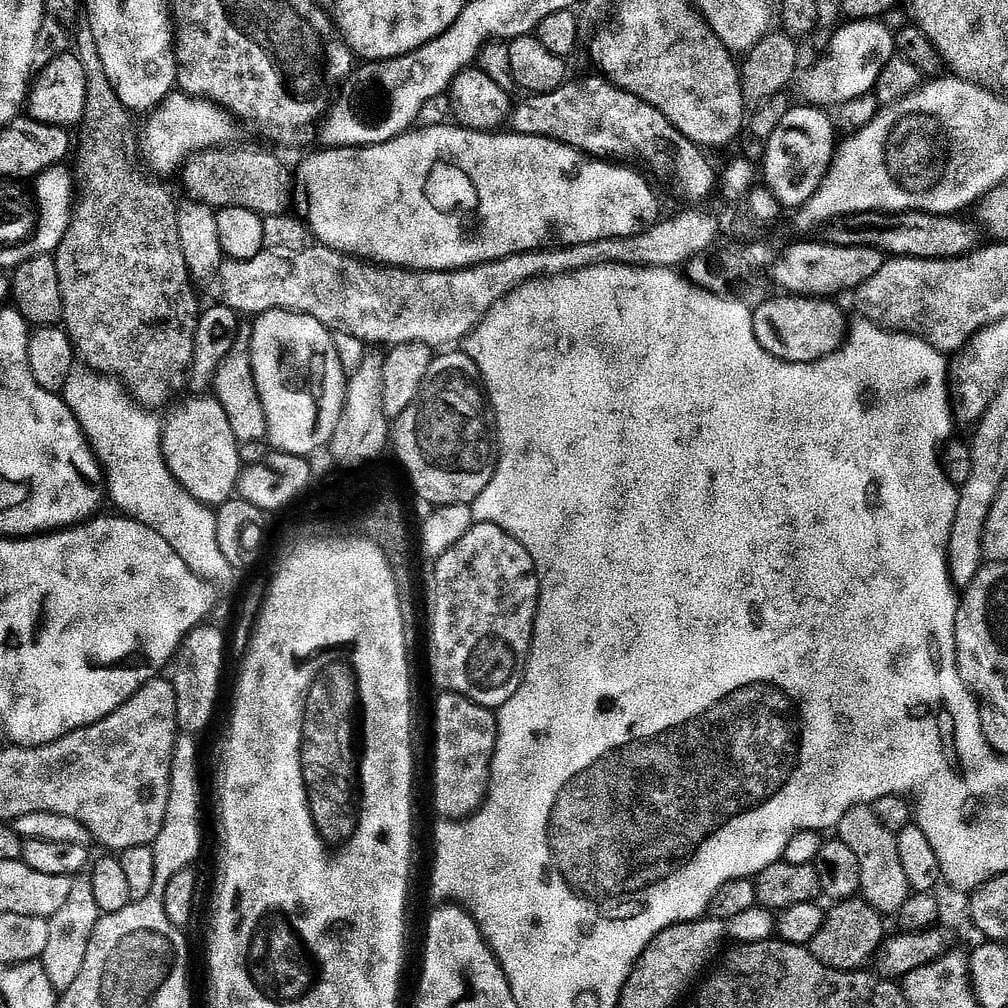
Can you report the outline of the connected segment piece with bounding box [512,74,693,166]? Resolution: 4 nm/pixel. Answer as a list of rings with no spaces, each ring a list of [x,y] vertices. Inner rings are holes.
[[[603,75],[588,76],[585,80],[569,79],[560,88],[552,91],[529,95],[529,100],[524,100],[512,112],[512,124],[517,133],[522,136],[541,136],[569,144],[593,158],[612,158],[616,152],[616,136],[624,144],[629,144],[636,152],[644,155],[644,164],[651,166],[656,160],[663,160],[674,156],[680,160],[682,154],[688,154],[688,147],[692,141],[688,140],[674,127],[671,122],[660,113],[657,108],[644,104],[634,94],[617,88]]]

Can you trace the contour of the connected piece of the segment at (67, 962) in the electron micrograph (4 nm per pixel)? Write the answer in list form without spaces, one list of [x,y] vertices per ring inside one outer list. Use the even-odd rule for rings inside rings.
[[[89,869],[81,870],[70,876],[70,880],[70,893],[66,902],[56,914],[47,919],[49,941],[40,959],[52,988],[60,994],[71,991],[82,970],[85,971],[90,938],[102,915],[94,897],[92,872]]]

